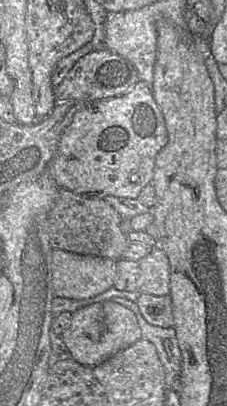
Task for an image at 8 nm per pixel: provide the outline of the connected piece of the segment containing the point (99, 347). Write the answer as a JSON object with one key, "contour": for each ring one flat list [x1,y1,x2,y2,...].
{"contour":[[111,300,86,306,73,313,70,326,61,334,69,357,81,365,96,367,142,338,135,314]]}

